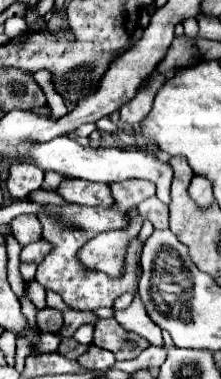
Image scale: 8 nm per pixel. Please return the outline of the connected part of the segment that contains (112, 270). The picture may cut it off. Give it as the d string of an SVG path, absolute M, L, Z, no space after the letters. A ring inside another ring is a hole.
M131 208L127 230L103 232L89 240L79 250L79 260L87 268L103 270L109 276L119 276L123 272L123 254L127 248L127 240L137 236L139 230L141 230L141 216L137 208Z

